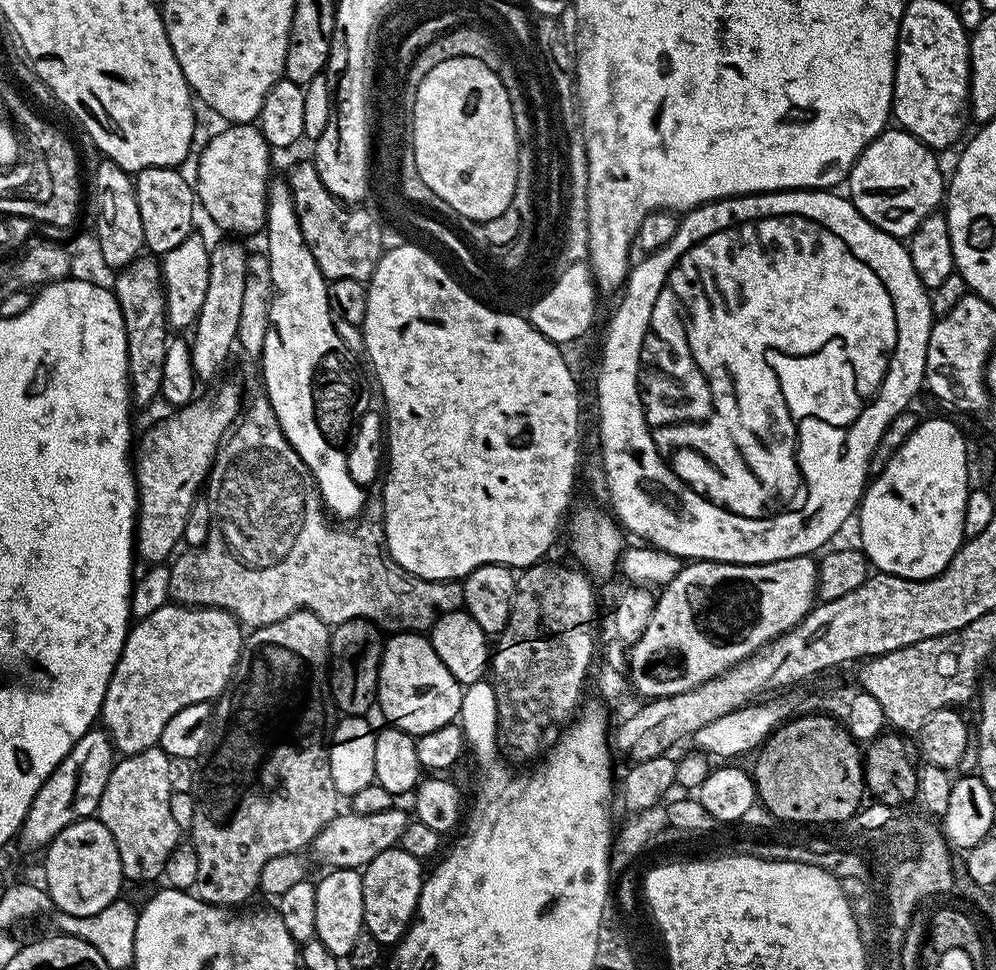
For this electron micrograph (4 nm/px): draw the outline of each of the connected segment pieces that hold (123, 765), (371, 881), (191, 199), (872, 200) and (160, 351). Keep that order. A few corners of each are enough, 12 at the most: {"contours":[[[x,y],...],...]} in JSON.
{"contours":[[[173,761],[113,763],[98,819],[125,881],[158,879],[180,840]],[[402,847],[362,869],[367,932],[399,944],[426,875]],[[174,168],[135,173],[144,246],[163,254],[193,235],[198,201]],[[892,126],[848,173],[853,206],[897,238],[941,207],[937,153]],[[159,259],[119,269],[133,405],[161,395],[170,341]]]}

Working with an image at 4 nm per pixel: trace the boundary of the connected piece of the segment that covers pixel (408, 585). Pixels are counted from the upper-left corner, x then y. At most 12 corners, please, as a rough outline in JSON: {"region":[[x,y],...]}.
{"region":[[268,397],[206,481],[208,542],[170,597],[248,630],[427,633],[464,607],[328,525]]}

